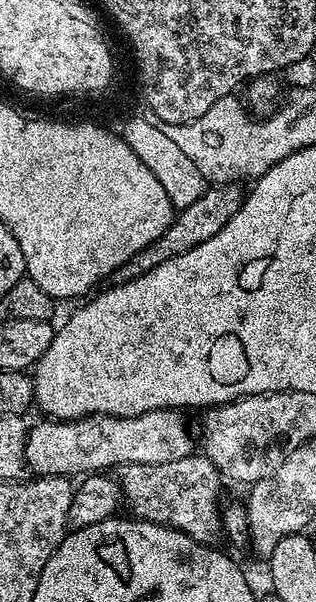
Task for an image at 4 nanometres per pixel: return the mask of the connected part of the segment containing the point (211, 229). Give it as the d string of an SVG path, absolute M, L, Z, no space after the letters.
M234 182L207 187L205 193L197 201L180 209L174 215L171 226L167 230L163 230L163 234L159 234L159 238L155 238L155 242L148 244L140 254L131 257L119 271L113 273L112 283L122 284L124 280L130 280L141 275L142 272L159 266L159 262L167 262L167 258L175 258L179 254L187 254L187 250L195 250L195 246L199 246L199 242L207 242L207 238L215 238L215 234L219 234L219 230L223 230L223 226L227 226L227 222L231 222L231 218L235 218L243 199L241 186L240 183Z

